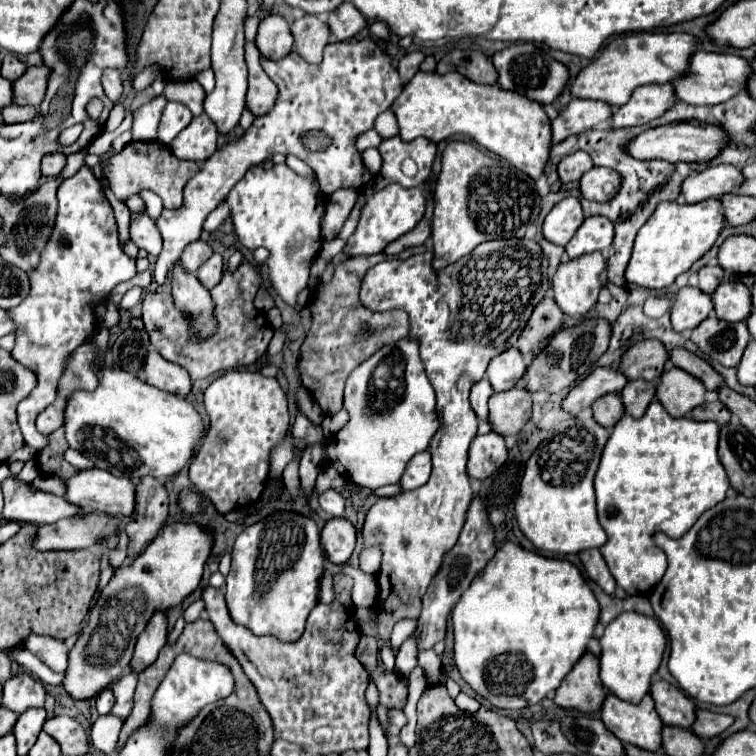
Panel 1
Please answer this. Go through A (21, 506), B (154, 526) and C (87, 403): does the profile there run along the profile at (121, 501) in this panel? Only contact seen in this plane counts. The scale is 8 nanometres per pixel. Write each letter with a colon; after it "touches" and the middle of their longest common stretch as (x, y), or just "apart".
A: touches (75, 504)
B: touches (134, 504)
C: touches (111, 473)

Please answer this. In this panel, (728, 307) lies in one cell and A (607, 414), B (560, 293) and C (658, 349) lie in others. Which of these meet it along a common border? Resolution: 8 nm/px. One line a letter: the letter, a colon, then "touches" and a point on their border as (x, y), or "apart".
A: apart
B: apart
C: apart

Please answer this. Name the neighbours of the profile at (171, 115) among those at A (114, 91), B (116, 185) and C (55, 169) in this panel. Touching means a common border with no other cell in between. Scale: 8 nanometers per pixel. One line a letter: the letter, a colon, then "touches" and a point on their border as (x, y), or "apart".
A: apart
B: touches (163, 142)
C: apart

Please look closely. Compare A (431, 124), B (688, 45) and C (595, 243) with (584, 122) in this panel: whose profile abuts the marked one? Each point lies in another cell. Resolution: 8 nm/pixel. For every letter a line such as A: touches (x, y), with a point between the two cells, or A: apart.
A: touches (550, 133)
B: touches (595, 100)
C: apart

